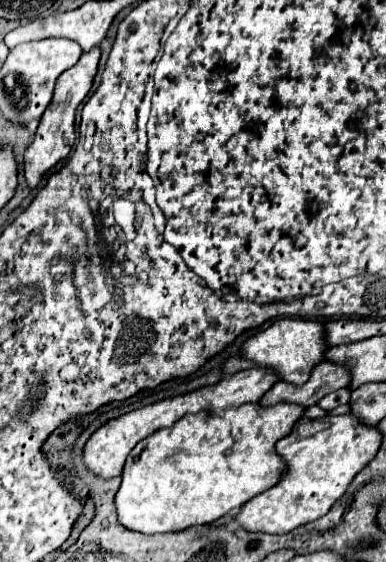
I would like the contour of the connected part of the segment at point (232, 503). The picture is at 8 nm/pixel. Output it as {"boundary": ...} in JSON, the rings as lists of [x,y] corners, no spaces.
{"boundary":[[[279,402],[275,406],[241,404],[225,410],[223,414],[225,416],[217,416],[209,410],[187,414],[177,424],[151,434],[133,448],[123,468],[121,488],[115,496],[117,518],[125,528],[141,534],[157,534],[211,524],[229,510],[241,508],[253,496],[273,488],[281,480],[285,474],[285,462],[275,452],[275,444],[279,438],[291,434],[297,420],[305,414],[305,408],[291,402]]]}

